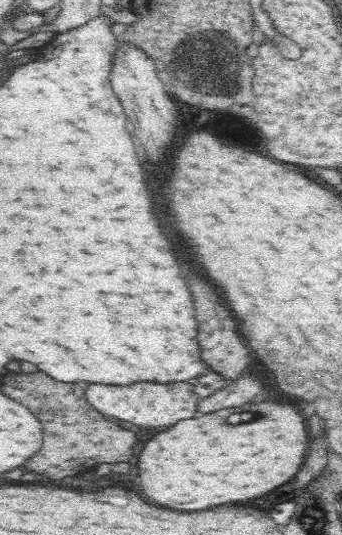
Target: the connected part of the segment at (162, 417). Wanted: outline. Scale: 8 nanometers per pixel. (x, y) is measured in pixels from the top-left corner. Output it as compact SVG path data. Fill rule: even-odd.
M191 381L157 385L157 383L137 383L131 387L109 387L109 385L89 385L85 389L85 399L101 415L115 417L119 421L137 427L169 427L179 419L189 419L195 415L200 402Z

